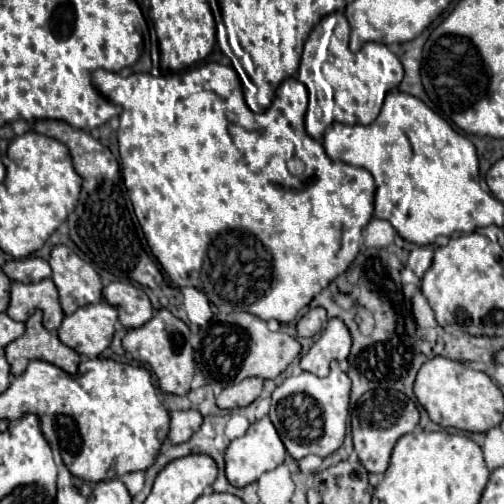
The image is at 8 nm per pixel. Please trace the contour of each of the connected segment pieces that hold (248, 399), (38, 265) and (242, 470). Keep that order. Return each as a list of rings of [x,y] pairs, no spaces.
[[[245,378],[239,384],[223,388],[223,392],[217,396],[217,406],[231,410],[231,408],[243,408],[249,406],[263,390],[261,378]]]
[[[23,258],[23,260],[9,260],[3,266],[3,272],[15,282],[41,282],[51,278],[49,262],[43,258]]]
[[[265,416],[257,422],[253,422],[249,426],[249,430],[245,432],[245,436],[241,438],[235,438],[229,448],[227,448],[227,454],[225,454],[225,464],[227,464],[227,480],[233,484],[233,486],[247,486],[255,480],[259,480],[261,474],[277,468],[287,456],[287,450],[275,430],[275,426],[271,424],[271,420]]]

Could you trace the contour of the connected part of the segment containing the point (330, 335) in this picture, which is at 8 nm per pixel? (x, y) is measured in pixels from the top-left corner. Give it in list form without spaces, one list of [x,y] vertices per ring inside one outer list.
[[[331,318],[327,328],[321,332],[311,350],[299,360],[299,366],[315,376],[327,376],[331,360],[345,360],[351,350],[351,334],[349,328],[339,320]]]

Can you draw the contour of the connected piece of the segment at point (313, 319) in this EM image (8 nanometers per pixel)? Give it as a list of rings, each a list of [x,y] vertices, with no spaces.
[[[311,308],[299,322],[297,322],[297,334],[299,336],[315,336],[323,324],[327,322],[327,312],[323,308]]]

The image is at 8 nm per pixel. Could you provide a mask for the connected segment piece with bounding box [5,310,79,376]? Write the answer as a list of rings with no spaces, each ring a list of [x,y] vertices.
[[[37,310],[25,322],[27,326],[25,336],[17,338],[5,348],[7,360],[11,364],[11,374],[13,376],[21,374],[29,360],[45,360],[45,362],[59,366],[67,374],[77,374],[79,354],[73,348],[61,344],[61,340],[53,332],[45,330],[41,324],[41,316],[43,312]]]

